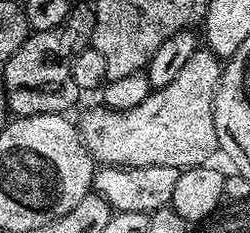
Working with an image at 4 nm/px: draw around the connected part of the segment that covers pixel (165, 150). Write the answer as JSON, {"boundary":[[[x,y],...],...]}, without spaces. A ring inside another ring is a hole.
{"boundary":[[[197,50],[193,54],[193,58],[189,58],[189,62],[185,62],[185,66],[179,74],[164,88],[157,88],[151,91],[145,98],[145,102],[141,102],[141,106],[133,106],[133,110],[121,110],[114,112],[112,108],[96,106],[92,112],[87,112],[83,116],[83,121],[78,121],[77,127],[79,134],[83,138],[83,145],[89,150],[91,159],[103,166],[113,168],[132,168],[133,166],[173,166],[177,169],[198,168],[206,165],[211,155],[216,155],[217,145],[215,143],[215,127],[213,126],[213,102],[215,101],[215,91],[219,85],[219,73],[221,71],[220,57],[214,56],[212,52],[206,50]]]}

